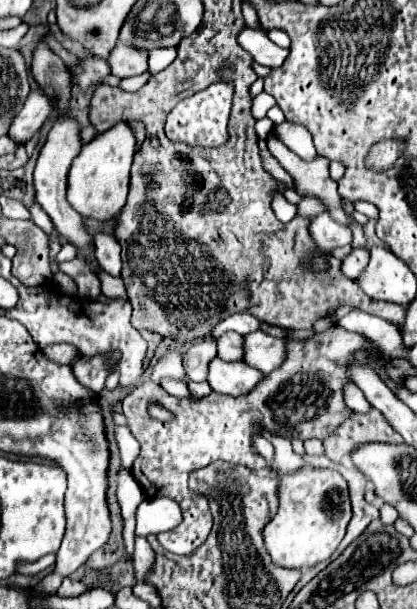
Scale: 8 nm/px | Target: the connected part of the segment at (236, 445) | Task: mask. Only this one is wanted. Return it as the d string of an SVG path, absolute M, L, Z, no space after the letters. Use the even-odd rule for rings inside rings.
M338 326L328 328L324 334L316 334L312 340L308 342L292 342L288 340L288 358L286 362L274 370L270 376L264 376L264 380L246 396L224 396L224 394L216 394L212 392L210 396L202 398L202 400L190 400L190 398L174 398L170 396L160 384L148 380L140 386L136 386L122 402L122 412L126 416L126 426L132 432L132 436L140 442L140 454L132 464L132 476L138 480L138 484L144 490L144 496L150 498L158 498L158 496L168 496L172 500L176 500L182 508L184 520L180 526L176 526L170 532L162 532L158 534L158 542L170 550L172 554L180 554L180 556L190 556L196 552L196 548L200 548L206 542L206 536L210 534L212 528L212 514L208 508L208 502L204 496L190 492L188 485L188 474L196 468L202 468L214 460L226 460L226 462L236 462L236 464L244 464L248 468L266 468L266 460L262 460L254 448L252 448L252 440L250 434L256 432L256 424L262 424L264 428L268 428L274 434L282 434L282 436L296 436L300 440L306 438L320 438L324 440L346 416L348 416L348 406L344 404L342 398L342 384L348 378L346 372L346 364L358 356L364 354L366 348L370 348L372 342L362 338L356 332L346 332ZM150 402L158 402L162 404L168 412L174 414L174 420L168 422L160 422L160 420L150 420L148 418L148 406Z

